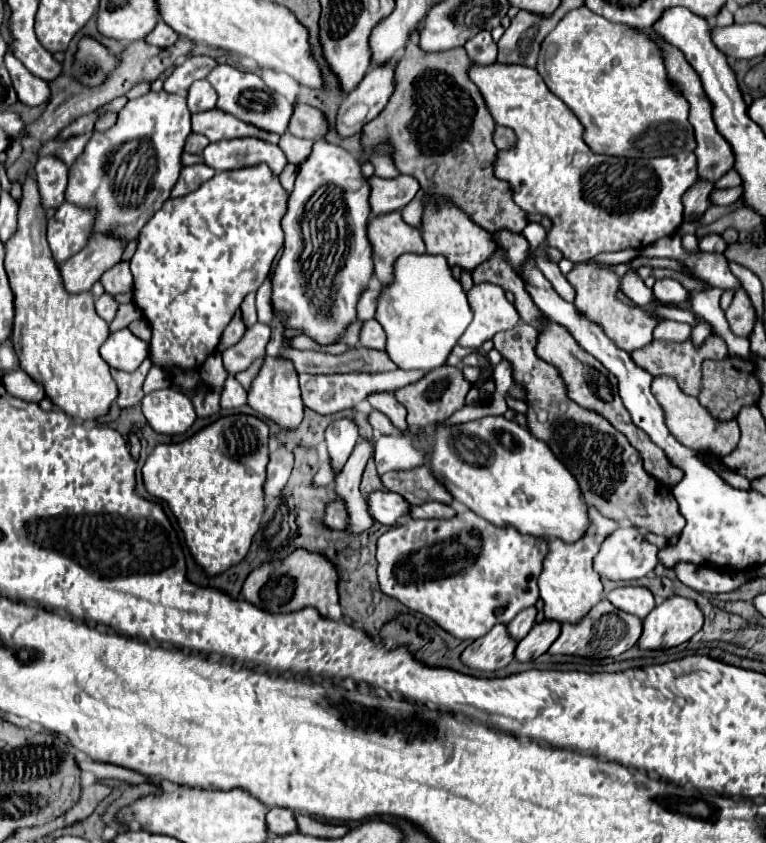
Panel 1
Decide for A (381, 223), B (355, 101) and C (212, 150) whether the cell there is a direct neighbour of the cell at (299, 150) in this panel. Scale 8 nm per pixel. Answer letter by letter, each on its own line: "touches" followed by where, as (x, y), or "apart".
A: apart
B: apart
C: touches (283, 153)

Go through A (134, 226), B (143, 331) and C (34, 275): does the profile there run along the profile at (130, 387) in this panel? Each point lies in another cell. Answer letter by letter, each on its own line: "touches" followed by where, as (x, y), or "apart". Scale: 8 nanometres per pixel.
A: apart
B: apart
C: touches (116, 384)

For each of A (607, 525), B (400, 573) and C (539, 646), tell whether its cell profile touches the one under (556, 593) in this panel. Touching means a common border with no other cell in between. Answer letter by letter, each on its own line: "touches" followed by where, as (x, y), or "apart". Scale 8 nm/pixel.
A: touches (596, 536)
B: touches (542, 568)
C: touches (553, 620)

